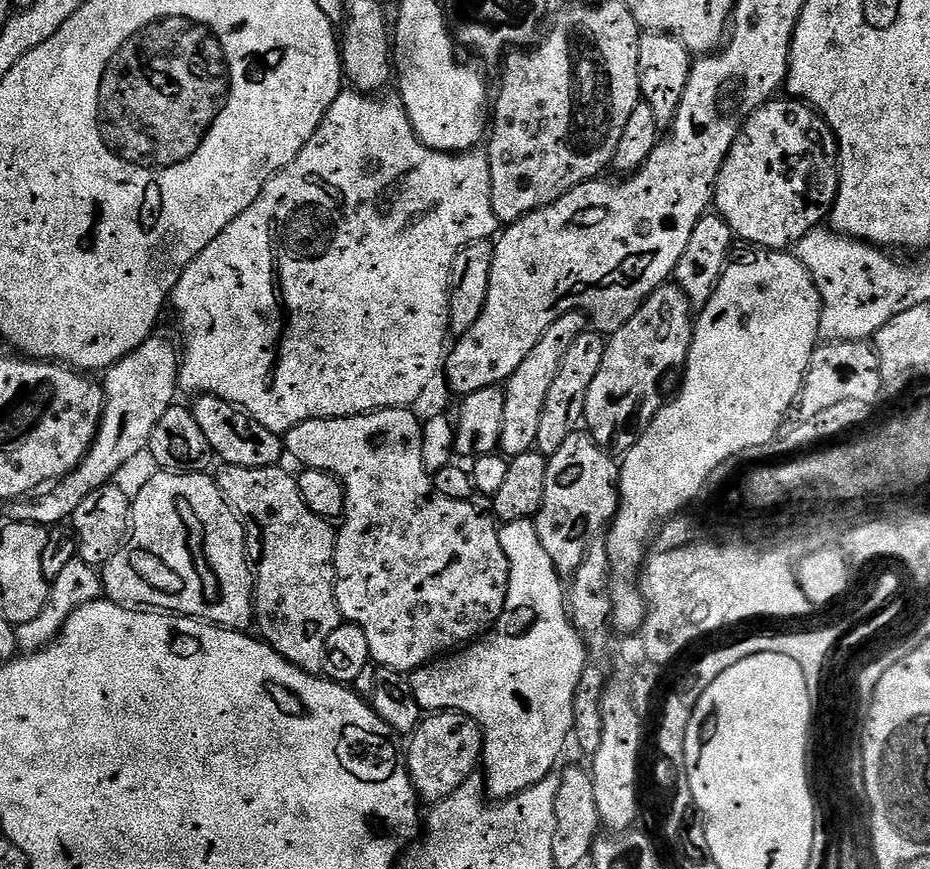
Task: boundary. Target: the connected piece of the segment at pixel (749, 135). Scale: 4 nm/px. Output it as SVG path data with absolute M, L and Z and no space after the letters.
M773 98L768 103L763 104L744 123L744 129L738 134L734 146L730 146L730 154L726 162L722 162L722 170L716 179L714 189L714 208L725 222L730 226L733 237L745 240L748 244L757 244L755 247L760 250L770 252L782 252L795 249L796 243L803 238L810 230L821 227L820 220L829 215L830 209L836 202L836 192L840 189L840 169L838 167L838 149L836 146L836 135L832 132L832 127L824 121L823 116L815 108L809 106L800 98Z

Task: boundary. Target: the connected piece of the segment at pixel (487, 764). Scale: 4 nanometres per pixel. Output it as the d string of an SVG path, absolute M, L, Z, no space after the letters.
M535 519L515 520L509 524L501 523L499 525L500 533L498 542L502 542L502 550L508 559L508 593L506 594L506 606L504 613L498 617L496 623L479 637L478 642L473 642L443 658L437 658L411 673L410 683L412 693L418 702L421 710L451 710L466 714L480 727L480 733L484 736L484 751L482 753L482 775L484 777L484 787L487 795L493 801L508 800L512 796L522 794L522 790L530 790L542 778L553 775L556 763L560 760L560 755L564 752L564 747L570 744L570 737L573 735L576 723L574 722L574 702L576 701L576 691L578 682L582 682L582 674L590 667L588 660L589 645L581 632L576 629L569 617L569 609L566 607L566 588L562 583L562 577L556 571L554 562L548 560L546 550L542 546L542 538L538 538Z

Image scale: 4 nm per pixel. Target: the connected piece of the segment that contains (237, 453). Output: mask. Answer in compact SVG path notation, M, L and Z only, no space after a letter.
M197 395L190 407L194 414L194 422L198 422L202 434L206 434L206 442L210 442L213 453L221 456L224 464L246 466L247 468L275 468L285 459L284 442L281 433L266 430L254 417L249 416L242 408L237 408L228 400L217 396Z

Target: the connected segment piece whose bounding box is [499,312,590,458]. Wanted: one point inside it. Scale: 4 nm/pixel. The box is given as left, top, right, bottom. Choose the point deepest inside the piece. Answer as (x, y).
(525, 392)

